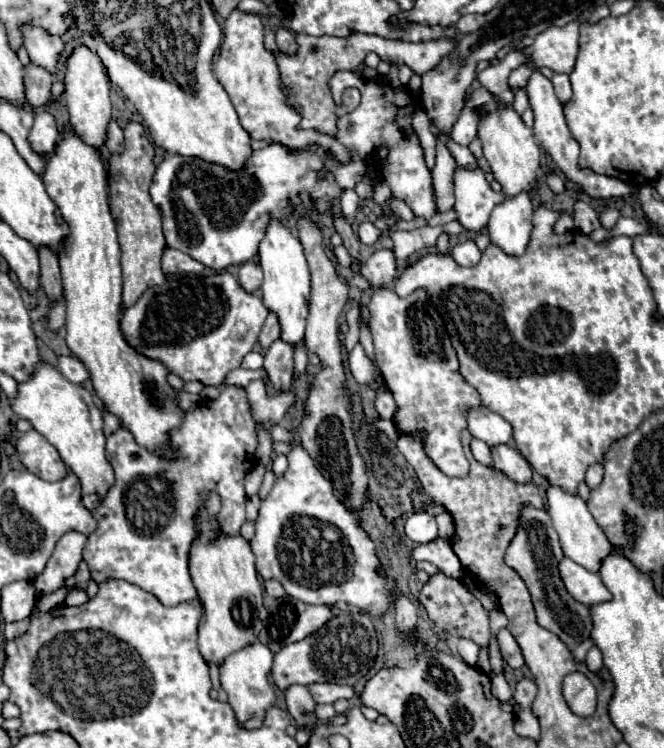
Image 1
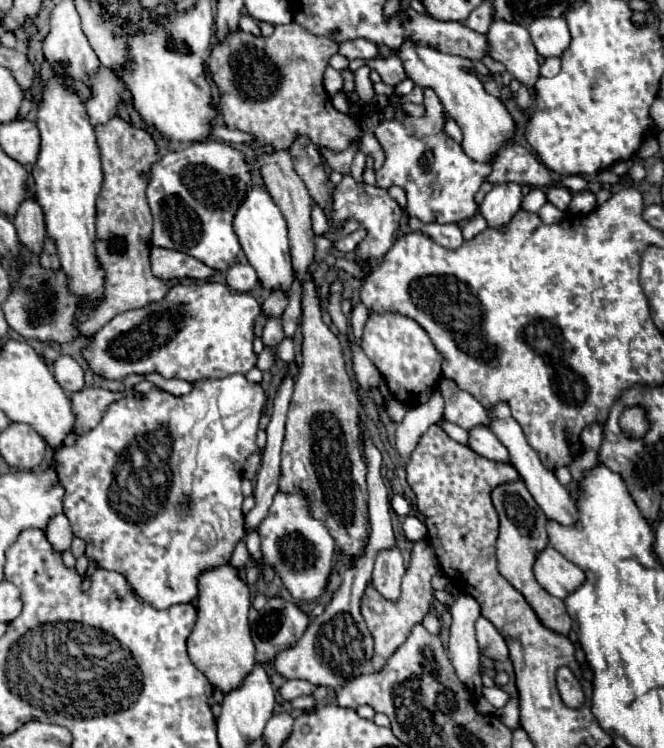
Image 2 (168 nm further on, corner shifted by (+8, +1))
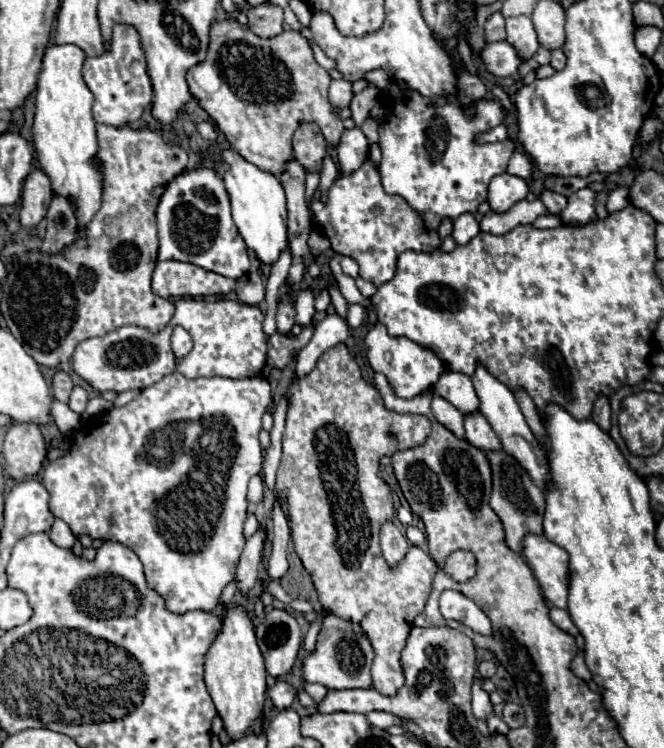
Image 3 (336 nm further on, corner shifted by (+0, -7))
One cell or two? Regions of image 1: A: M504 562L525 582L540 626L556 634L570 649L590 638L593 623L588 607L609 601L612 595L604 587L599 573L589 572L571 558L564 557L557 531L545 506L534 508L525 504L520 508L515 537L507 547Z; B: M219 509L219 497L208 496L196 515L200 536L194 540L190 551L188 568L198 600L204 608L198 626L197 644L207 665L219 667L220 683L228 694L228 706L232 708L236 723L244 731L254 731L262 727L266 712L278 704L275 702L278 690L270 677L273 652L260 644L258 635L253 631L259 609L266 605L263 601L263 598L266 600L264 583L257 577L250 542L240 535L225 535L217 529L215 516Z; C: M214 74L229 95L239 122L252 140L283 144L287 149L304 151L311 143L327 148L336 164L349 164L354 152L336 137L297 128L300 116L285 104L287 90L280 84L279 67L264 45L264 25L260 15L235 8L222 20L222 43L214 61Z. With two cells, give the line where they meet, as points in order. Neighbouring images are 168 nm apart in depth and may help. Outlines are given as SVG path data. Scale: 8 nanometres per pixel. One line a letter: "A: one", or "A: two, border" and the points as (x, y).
A: two, border (563, 556), (557, 565), (560, 580), (564, 587), (587, 607)
B: two, border (257, 641), (231, 653), (219, 667)
C: one

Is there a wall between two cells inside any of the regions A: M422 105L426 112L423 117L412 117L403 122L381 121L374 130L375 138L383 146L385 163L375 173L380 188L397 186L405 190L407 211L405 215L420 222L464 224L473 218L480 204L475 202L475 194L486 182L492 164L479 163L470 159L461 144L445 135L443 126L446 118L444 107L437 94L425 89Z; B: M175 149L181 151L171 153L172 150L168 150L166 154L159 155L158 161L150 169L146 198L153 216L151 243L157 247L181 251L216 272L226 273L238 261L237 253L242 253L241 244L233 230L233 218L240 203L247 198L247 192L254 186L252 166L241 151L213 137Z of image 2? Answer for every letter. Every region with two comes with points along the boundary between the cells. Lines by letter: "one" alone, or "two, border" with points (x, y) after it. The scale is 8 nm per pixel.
A: one
B: one

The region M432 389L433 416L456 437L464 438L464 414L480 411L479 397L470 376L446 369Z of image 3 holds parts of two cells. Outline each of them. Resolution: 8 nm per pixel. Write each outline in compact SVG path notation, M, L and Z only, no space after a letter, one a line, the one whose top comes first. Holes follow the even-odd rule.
M446 369L432 389L434 394L447 399L447 402L453 404L463 414L480 411L479 397L469 375Z
M434 394L431 402L431 410L440 425L444 425L449 431L455 433L456 437L464 438L464 414L457 407L447 402L447 399Z

